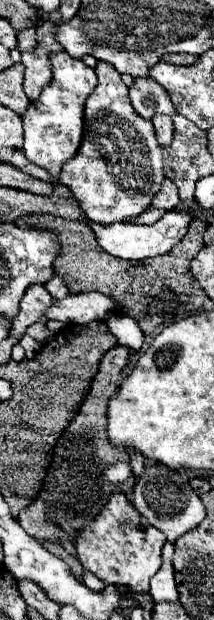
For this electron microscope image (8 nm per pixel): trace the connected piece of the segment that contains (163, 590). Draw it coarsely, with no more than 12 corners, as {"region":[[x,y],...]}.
{"region":[[174,545],[162,549],[162,565],[150,581],[156,603],[180,601],[174,581]]}

